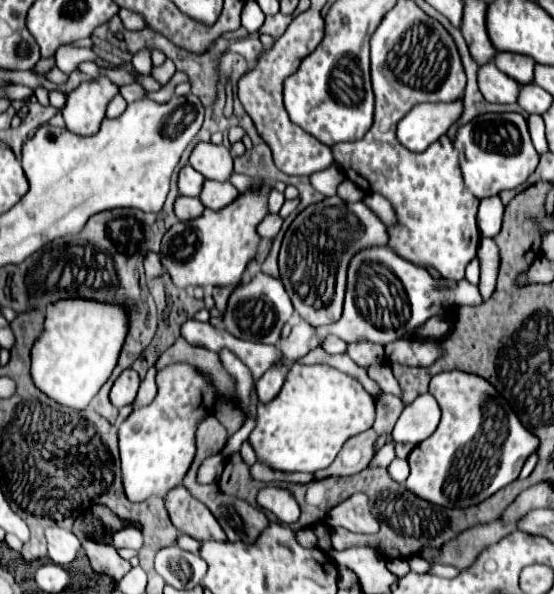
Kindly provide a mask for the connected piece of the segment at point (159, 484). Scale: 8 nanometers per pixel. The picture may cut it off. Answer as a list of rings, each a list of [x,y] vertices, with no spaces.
[[[171,363],[157,371],[157,395],[155,399],[133,413],[119,425],[119,457],[121,457],[121,477],[123,489],[129,501],[145,501],[151,495],[165,497],[169,489],[177,487],[193,457],[195,457],[195,427],[208,416],[215,405],[217,394],[209,378],[195,365],[189,363]]]

